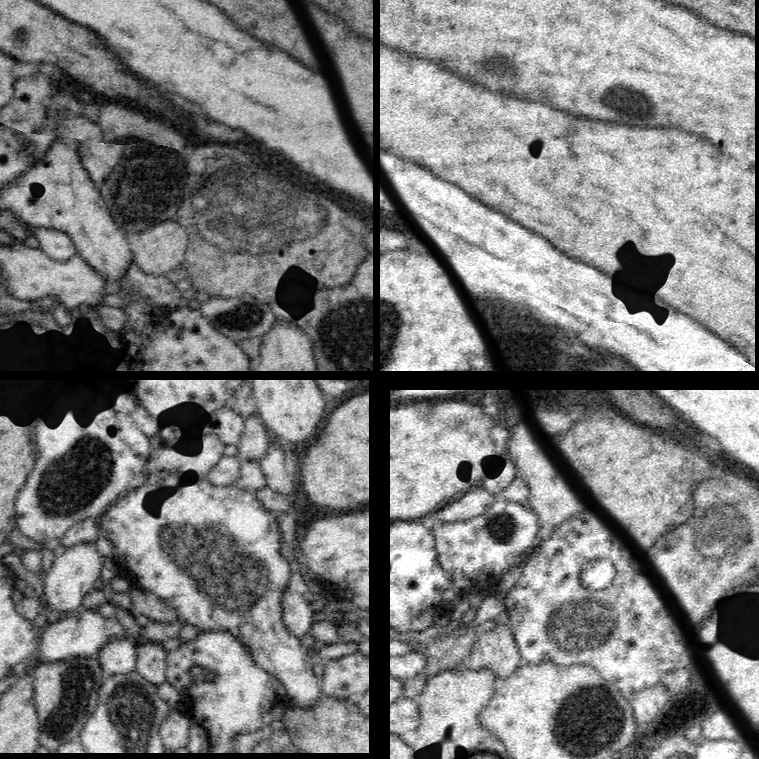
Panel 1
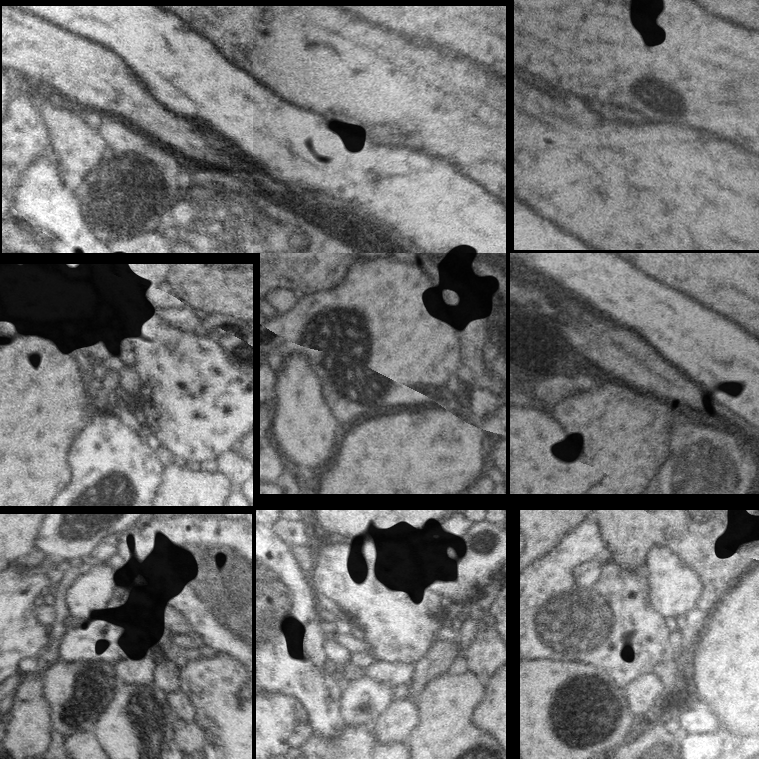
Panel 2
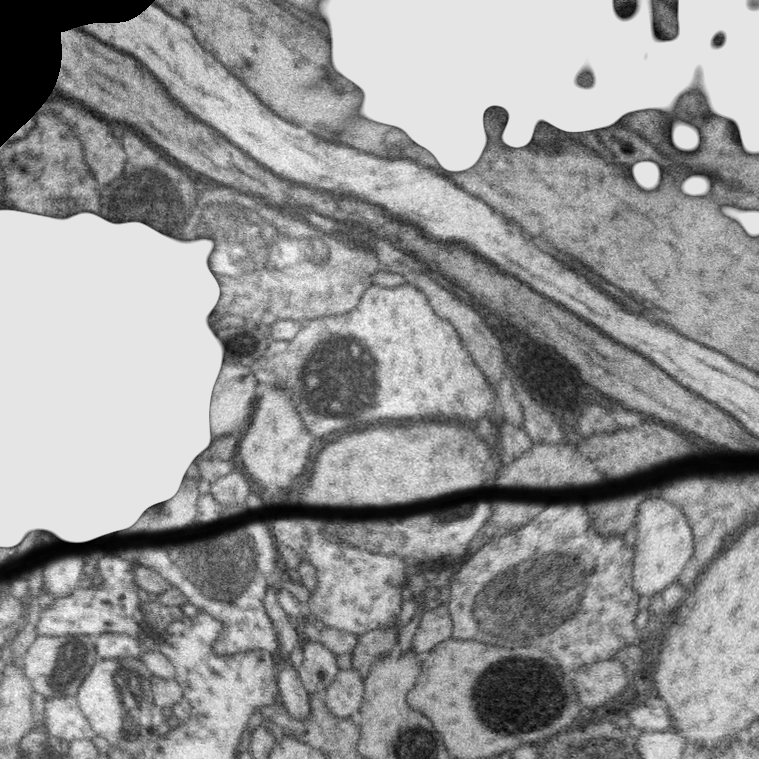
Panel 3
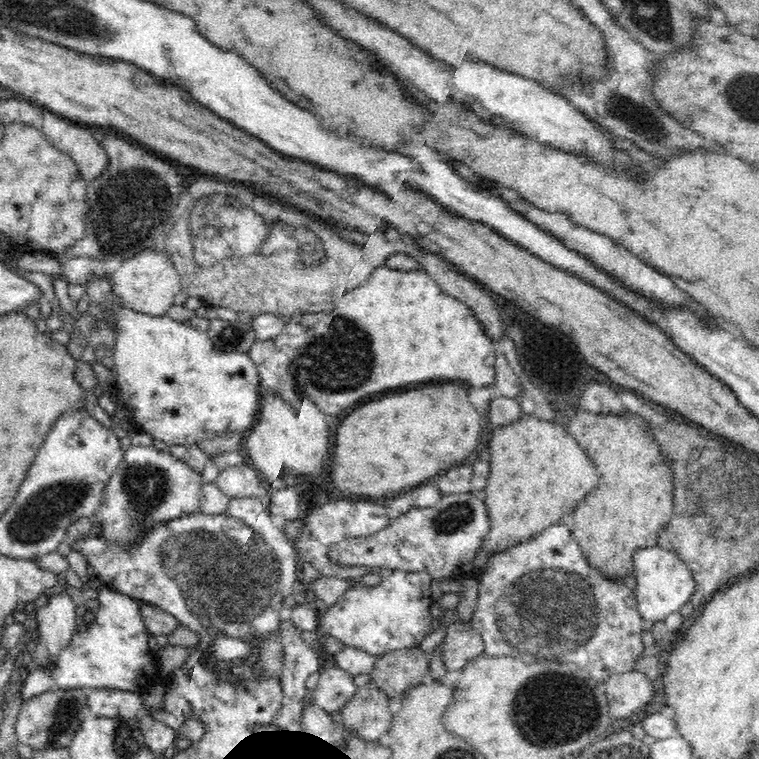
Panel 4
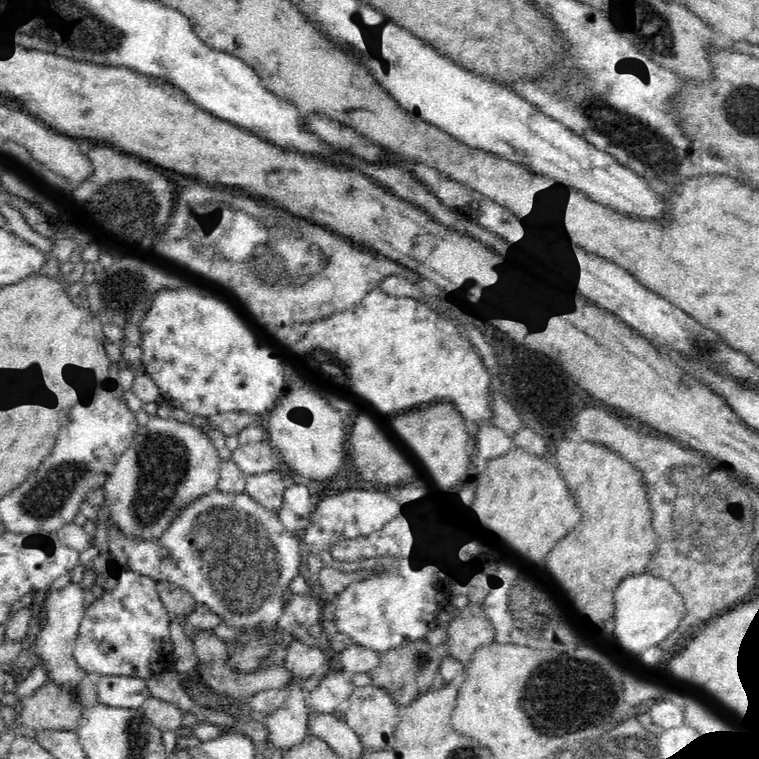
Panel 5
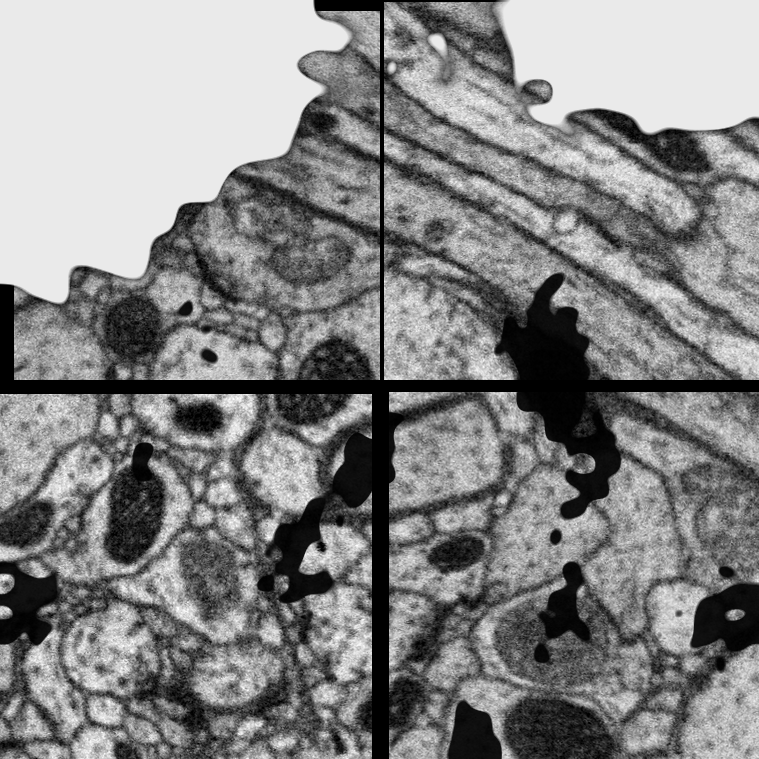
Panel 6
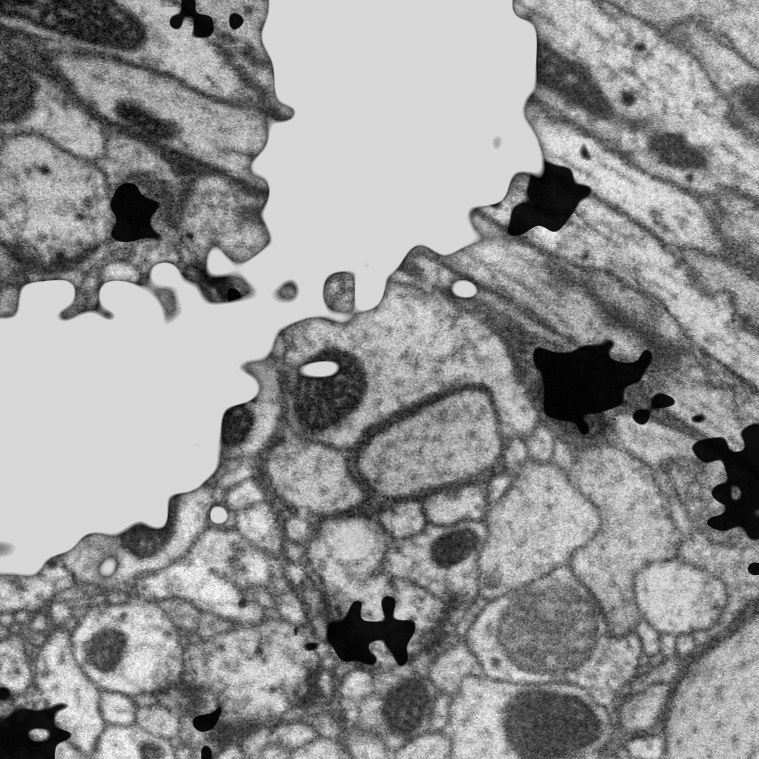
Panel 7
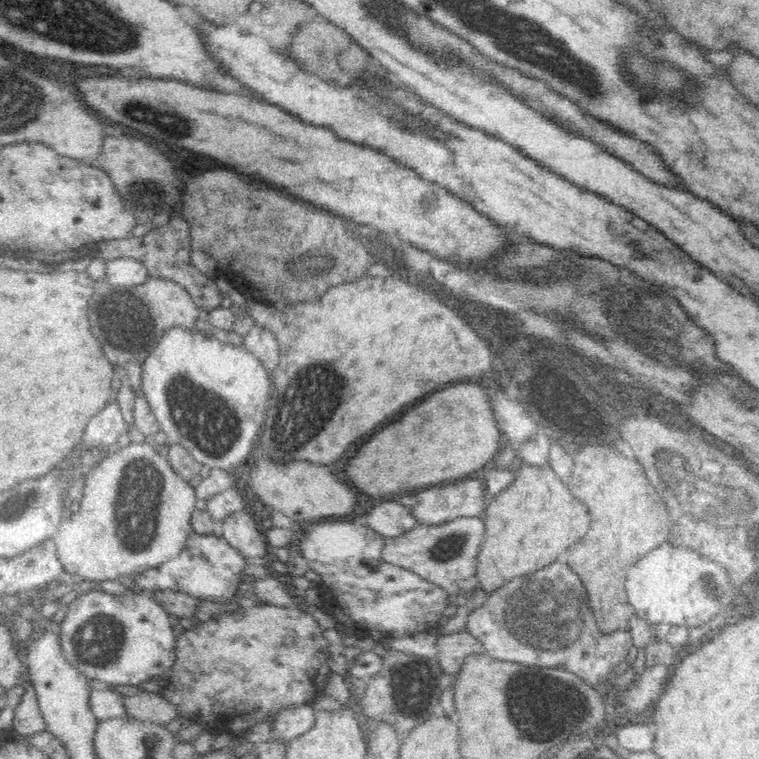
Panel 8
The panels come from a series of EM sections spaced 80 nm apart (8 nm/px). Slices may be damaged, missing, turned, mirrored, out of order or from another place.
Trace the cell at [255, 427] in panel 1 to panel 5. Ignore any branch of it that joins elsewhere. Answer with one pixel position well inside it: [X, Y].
[258, 458]

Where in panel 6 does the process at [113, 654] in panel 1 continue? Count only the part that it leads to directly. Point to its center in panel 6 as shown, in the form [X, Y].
[108, 711]

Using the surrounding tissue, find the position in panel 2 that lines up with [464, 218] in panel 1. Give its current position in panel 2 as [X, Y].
[486, 218]

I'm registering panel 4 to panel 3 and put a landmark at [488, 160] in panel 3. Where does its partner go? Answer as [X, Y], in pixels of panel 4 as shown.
[493, 146]

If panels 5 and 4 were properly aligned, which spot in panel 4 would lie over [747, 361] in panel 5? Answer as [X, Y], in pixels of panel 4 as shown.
[758, 343]

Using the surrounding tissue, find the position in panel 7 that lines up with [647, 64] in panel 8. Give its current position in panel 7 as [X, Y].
[633, 65]

